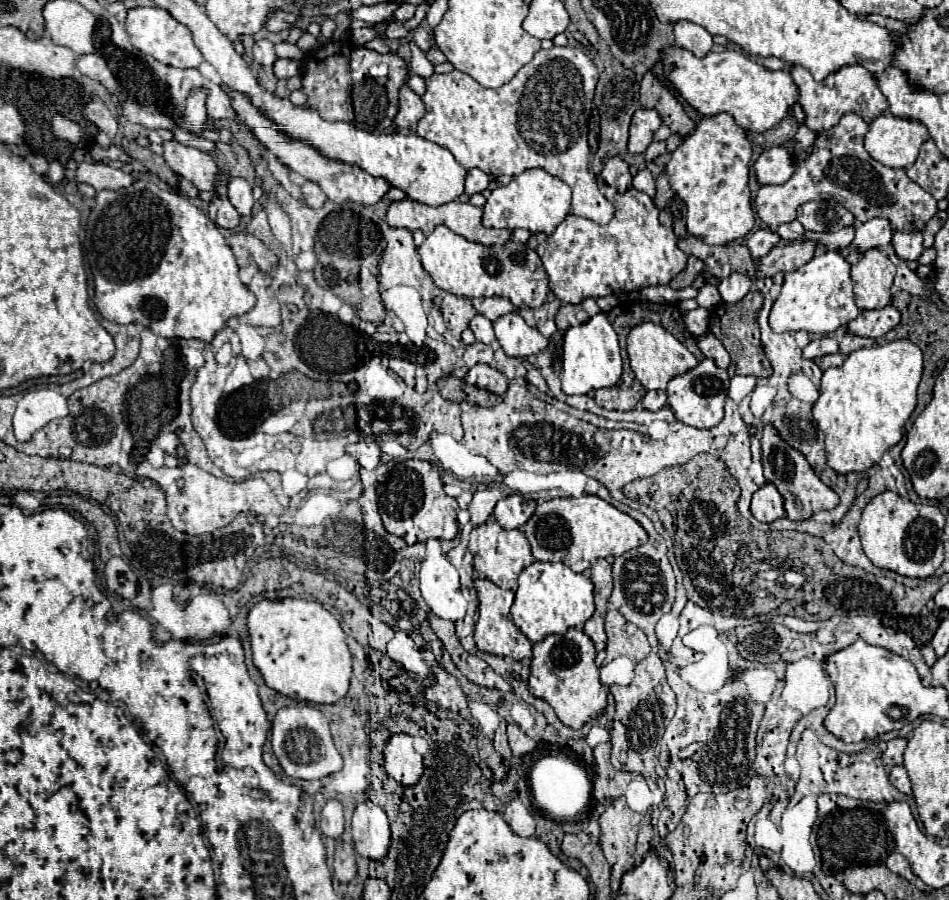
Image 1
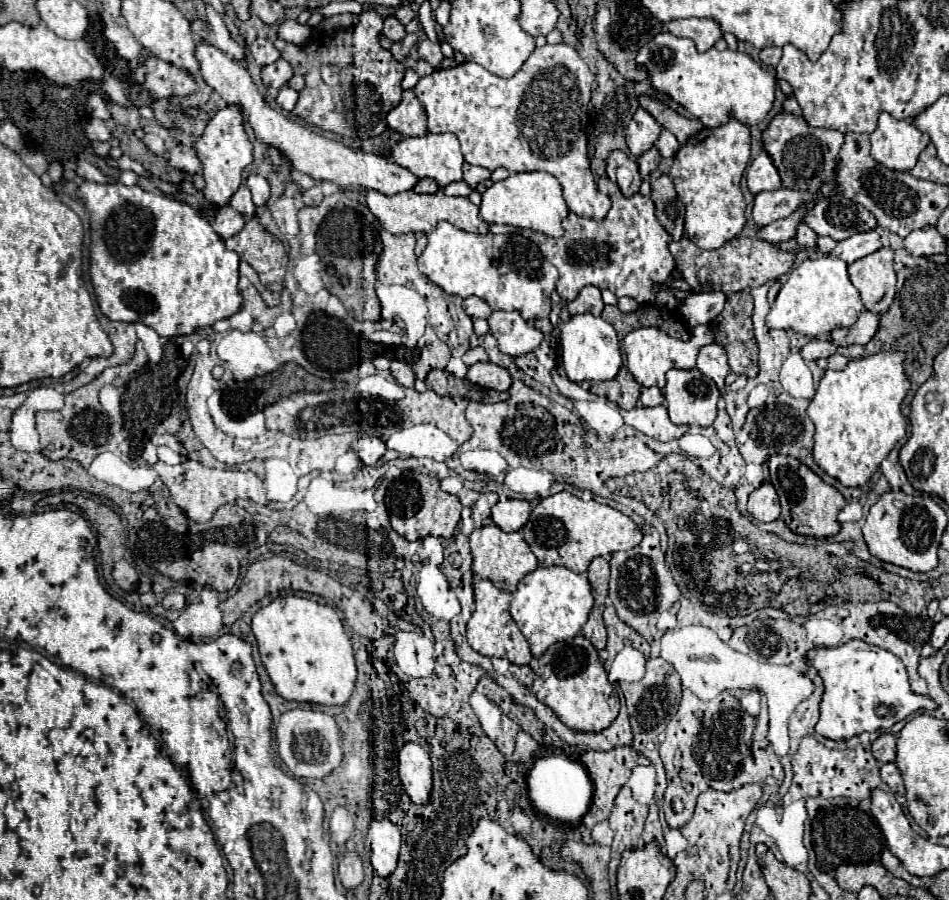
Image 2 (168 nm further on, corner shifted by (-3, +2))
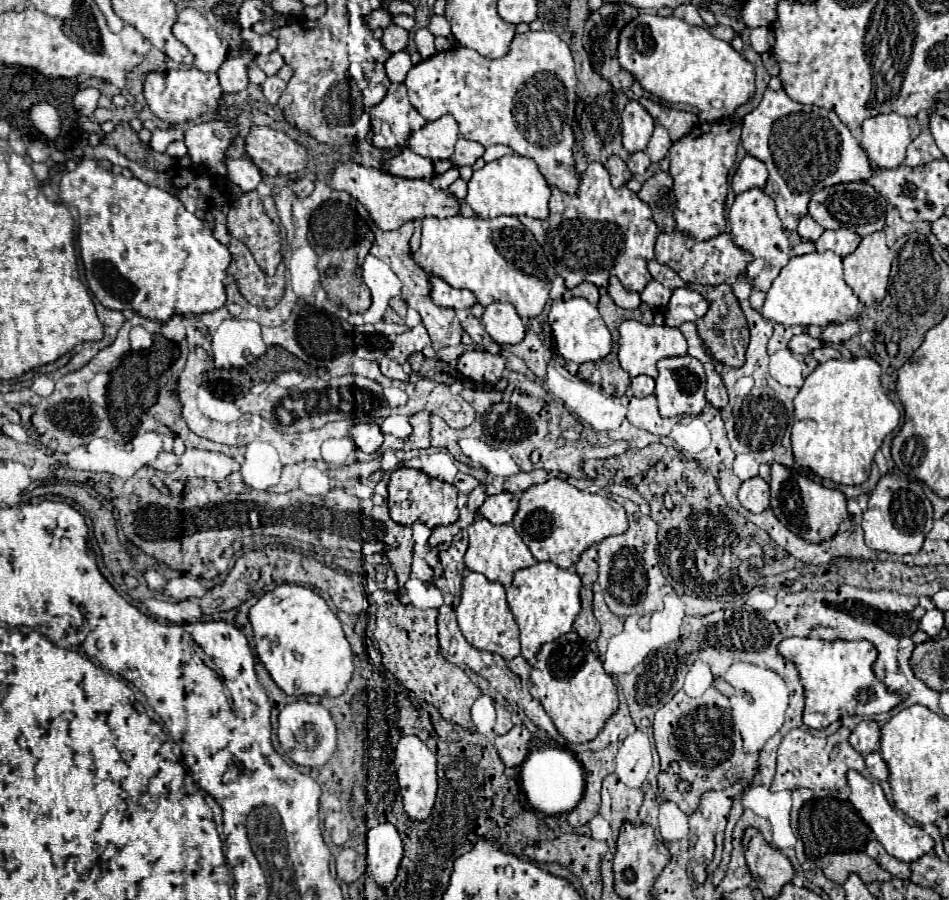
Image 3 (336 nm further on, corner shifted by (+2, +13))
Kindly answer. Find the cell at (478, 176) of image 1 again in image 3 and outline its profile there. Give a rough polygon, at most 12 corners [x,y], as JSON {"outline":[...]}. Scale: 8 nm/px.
{"outline":[[460,138],[452,162],[472,166],[484,154],[484,146]]}

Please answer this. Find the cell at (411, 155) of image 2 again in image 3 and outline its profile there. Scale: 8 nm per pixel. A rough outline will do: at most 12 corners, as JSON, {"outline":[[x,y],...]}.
{"outline":[[452,116],[426,122],[406,146],[436,162],[450,160],[458,140]]}

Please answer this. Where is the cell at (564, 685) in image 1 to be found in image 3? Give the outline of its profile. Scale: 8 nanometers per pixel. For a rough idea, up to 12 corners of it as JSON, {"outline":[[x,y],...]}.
{"outline":[[574,630],[540,648],[530,694],[566,742],[592,740],[618,692]]}

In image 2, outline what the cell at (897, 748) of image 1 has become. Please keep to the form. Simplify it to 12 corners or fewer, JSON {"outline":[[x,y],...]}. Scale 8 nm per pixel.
{"outline":[[881,733],[871,743],[877,761],[889,763],[895,759],[895,735]]}

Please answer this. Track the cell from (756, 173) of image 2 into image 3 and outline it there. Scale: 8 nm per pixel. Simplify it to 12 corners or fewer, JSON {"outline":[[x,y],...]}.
{"outline":[[746,156],[732,178],[740,194],[764,188],[768,170],[758,158]]}

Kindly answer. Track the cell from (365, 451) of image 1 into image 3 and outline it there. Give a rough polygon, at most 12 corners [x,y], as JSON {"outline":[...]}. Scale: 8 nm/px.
{"outline":[[374,422],[352,426],[350,436],[366,454],[384,440]]}

